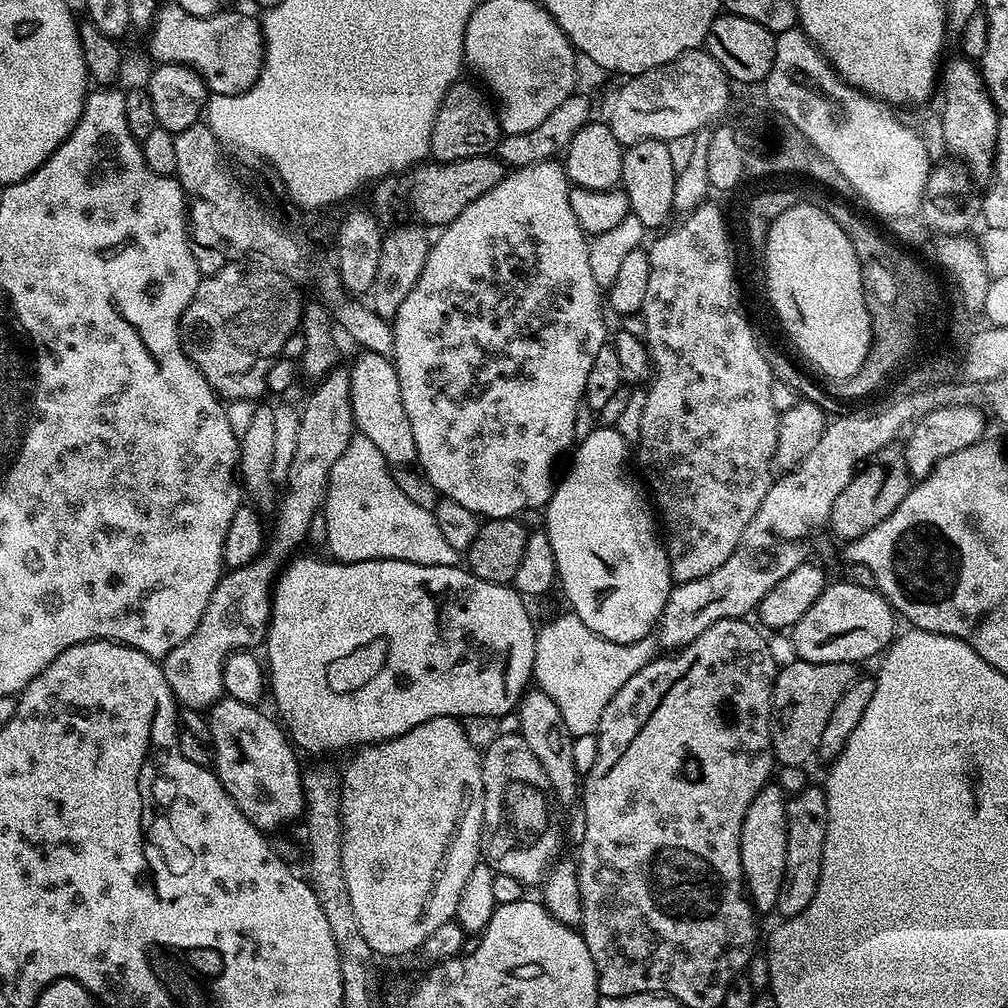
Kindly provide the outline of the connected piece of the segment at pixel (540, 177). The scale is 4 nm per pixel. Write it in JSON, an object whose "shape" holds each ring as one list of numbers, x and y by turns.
{"shape":[[555,159,543,160,505,174,494,190,470,202,470,206,466,206,466,210,462,210,454,222,443,225,441,232,444,233,431,241,426,266,422,266,422,274,418,274,414,290,410,290,396,319,391,321,394,346,390,359,396,366,398,386,402,390,402,406,406,406,406,418,410,418,410,431,414,433,416,458,422,475,435,486,443,499,458,502,458,506,466,506,466,510,475,512,481,518,516,518,521,515,519,512,527,508,543,509,552,499,552,471,556,468,556,459,573,447,575,411,584,398,586,377,590,374,590,366,598,350,606,346,607,340,604,339,608,336,608,328,604,325,606,308,602,303,602,289,594,282,594,273,590,271,589,237,578,226,574,210,570,210,569,187,570,181,563,163]]}

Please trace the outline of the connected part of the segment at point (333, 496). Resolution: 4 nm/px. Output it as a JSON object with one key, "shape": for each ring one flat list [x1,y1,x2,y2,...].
{"shape":[[353,435,350,446,346,448,342,458,334,464,331,471,328,493,324,499,322,520,324,516,324,536,328,539,331,559,337,562,353,564,363,560,401,560,414,562,422,566,450,566,459,565,461,553,454,550,454,546,446,543,442,530,438,530,435,511,418,506,410,502,402,490,398,490,396,477,390,471,386,458,382,458,382,450,370,442,370,438]]}

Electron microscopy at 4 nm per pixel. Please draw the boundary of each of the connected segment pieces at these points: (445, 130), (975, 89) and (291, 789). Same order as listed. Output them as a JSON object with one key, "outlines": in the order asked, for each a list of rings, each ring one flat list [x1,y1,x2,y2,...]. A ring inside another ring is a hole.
{"outlines":[[[465,82,453,83,452,88,442,98,442,106,436,112,432,127,433,161,449,164,452,160,465,160,471,156,487,156,497,151,502,139,500,117,490,105,484,101,485,93]],[[956,54,952,61,942,68,942,92,944,88,944,109,941,110,940,132,944,135,944,144,952,152,957,152,965,160,967,171,981,182,987,181,992,174,992,153,996,151,998,122,1001,113,992,100,988,88,984,85,984,74,973,61,963,54]],[[221,698,207,709,208,736,214,757,214,771,222,782,222,786,234,798,238,810,250,818,255,828,269,830,280,828,292,819,304,815,304,781,302,779,302,764,296,761,297,749,288,739,283,727,271,715,267,716,254,704,243,704,231,698]]]}

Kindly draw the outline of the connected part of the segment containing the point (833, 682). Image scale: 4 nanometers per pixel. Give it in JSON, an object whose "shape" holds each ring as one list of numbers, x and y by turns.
{"shape":[[799,658,793,659,793,664,788,664,779,669,776,673,776,684,772,687,772,755,775,763,780,764,804,764,808,759,816,756,816,747,822,738,822,729,826,726,830,714,834,711,834,702,838,702,838,698,842,698,842,694,858,679,858,670,856,664,835,664,834,662,806,662]]}

